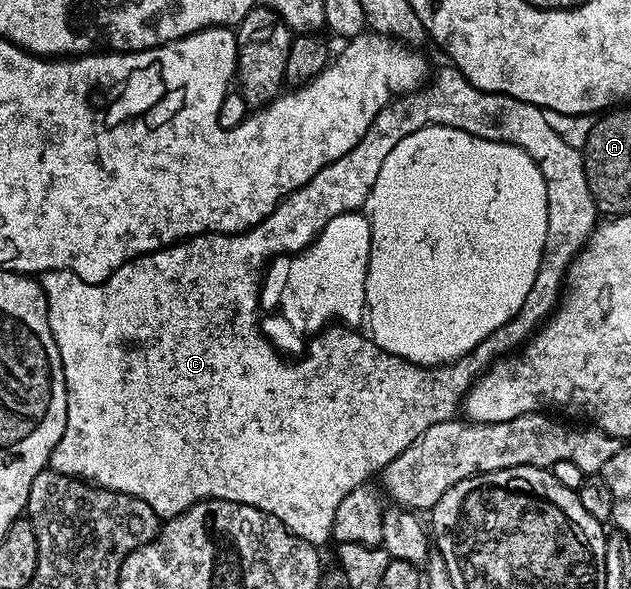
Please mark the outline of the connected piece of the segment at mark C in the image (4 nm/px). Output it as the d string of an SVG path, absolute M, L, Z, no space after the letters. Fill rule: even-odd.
M446 68L440 71L439 78L435 82L432 80L416 89L414 93L405 93L388 101L386 107L375 116L375 121L369 127L369 131L365 131L357 147L353 147L353 151L341 155L341 159L317 171L309 183L305 183L297 191L285 197L283 202L260 225L254 225L247 232L202 233L199 237L189 237L168 248L159 249L156 253L145 253L141 257L127 261L117 271L113 271L109 279L105 279L99 285L85 283L68 269L54 269L42 274L41 284L47 300L49 327L53 331L53 339L59 348L67 388L67 422L57 447L53 447L53 455L49 462L50 468L61 475L77 477L92 485L98 485L100 489L112 489L118 493L145 499L145 503L149 503L149 507L153 507L153 511L161 519L175 517L199 501L225 499L233 503L245 503L249 507L257 507L281 519L281 523L285 523L290 533L305 539L310 545L323 547L327 540L329 542L332 540L331 528L335 512L337 507L341 507L341 499L345 499L349 491L353 491L359 485L367 485L375 472L376 476L380 471L386 469L390 461L397 459L397 455L401 455L405 447L409 447L419 437L422 437L423 432L433 423L452 420L460 412L463 399L471 390L471 383L479 378L480 373L488 365L495 364L497 354L507 355L518 350L527 338L555 312L565 288L567 269L575 261L576 255L587 245L587 238L594 233L597 217L595 200L585 179L582 152L574 149L569 143L565 143L565 139L561 139L561 135L557 135L557 131L549 127L549 123L545 123L542 109L525 103L521 99L506 97L503 93L483 93L465 79L460 69ZM429 121L443 121L448 126L467 125L467 129L475 129L475 133L480 133L485 139L504 141L506 145L515 145L518 149L524 149L537 163L547 188L547 211L544 214L544 233L538 264L535 265L535 274L532 277L531 285L528 286L527 293L523 296L523 301L511 313L511 316L507 317L506 321L500 322L489 333L484 333L479 341L471 345L471 348L444 361L411 360L411 357L403 356L403 353L387 349L386 345L379 343L379 338L375 335L375 326L367 318L363 318L358 322L329 321L322 332L312 340L316 341L308 347L307 358L304 359L303 365L294 365L291 362L291 353L287 349L298 347L299 340L301 340L300 331L293 327L293 322L283 312L280 305L267 305L267 302L264 301L264 293L268 286L267 278L271 274L271 269L281 267L281 263L296 260L297 253L306 249L335 216L362 210L366 206L367 197L370 196L371 188L377 179L377 171L381 171L381 163L385 163L385 155L389 155L389 151L393 151L393 147L401 143L403 133L413 135L411 129L415 129L415 125L422 125L426 129Z

